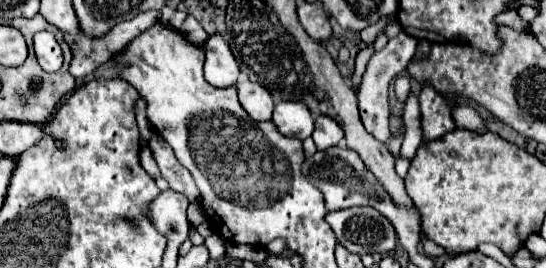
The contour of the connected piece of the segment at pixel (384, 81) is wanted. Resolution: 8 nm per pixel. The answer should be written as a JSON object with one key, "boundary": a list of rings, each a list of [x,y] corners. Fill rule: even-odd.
{"boundary":[[[403,30],[391,38],[387,42],[387,46],[379,52],[375,52],[367,64],[367,70],[363,74],[363,82],[359,86],[359,112],[361,112],[361,120],[363,120],[363,126],[365,130],[377,138],[379,142],[389,142],[389,136],[391,136],[391,108],[389,108],[389,84],[395,76],[399,76],[401,72],[407,70],[407,64],[411,62],[413,54],[415,54],[415,48],[417,48],[417,38],[405,34]]]}

